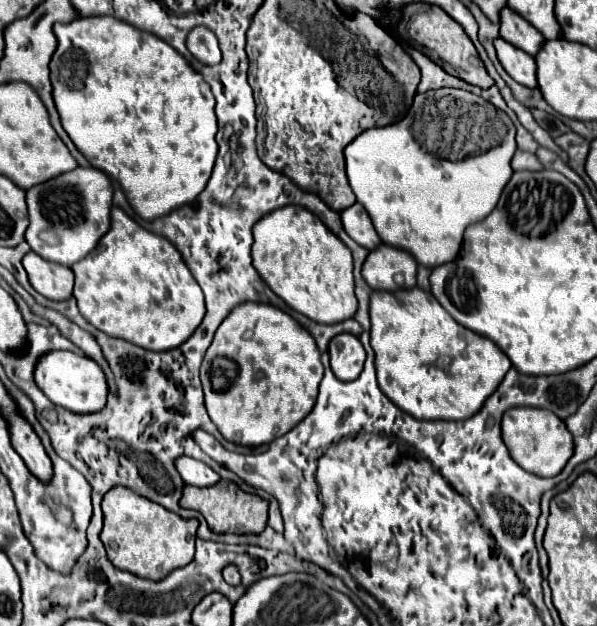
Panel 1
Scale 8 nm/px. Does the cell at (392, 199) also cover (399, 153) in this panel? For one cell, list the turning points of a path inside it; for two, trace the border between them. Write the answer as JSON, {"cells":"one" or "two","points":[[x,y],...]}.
{"cells":"one","points":[[405,181]]}

